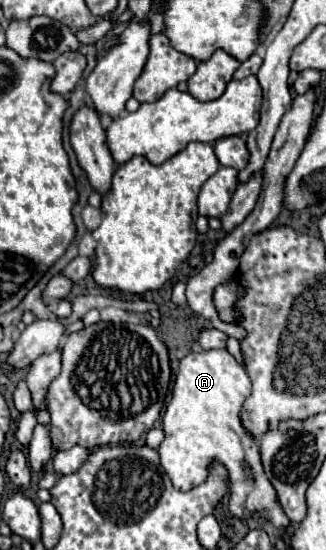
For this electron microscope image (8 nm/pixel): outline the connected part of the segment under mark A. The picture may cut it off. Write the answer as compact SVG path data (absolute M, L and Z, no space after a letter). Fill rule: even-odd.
M226 349L188 353L180 361L172 399L168 401L162 417L166 439L158 449L160 463L178 491L190 491L206 481L210 465L218 461L228 471L228 511L232 517L264 517L278 529L288 527L290 519L278 503L274 485L264 473L258 441L240 421L242 403L248 395L250 379L246 369L236 363Z

